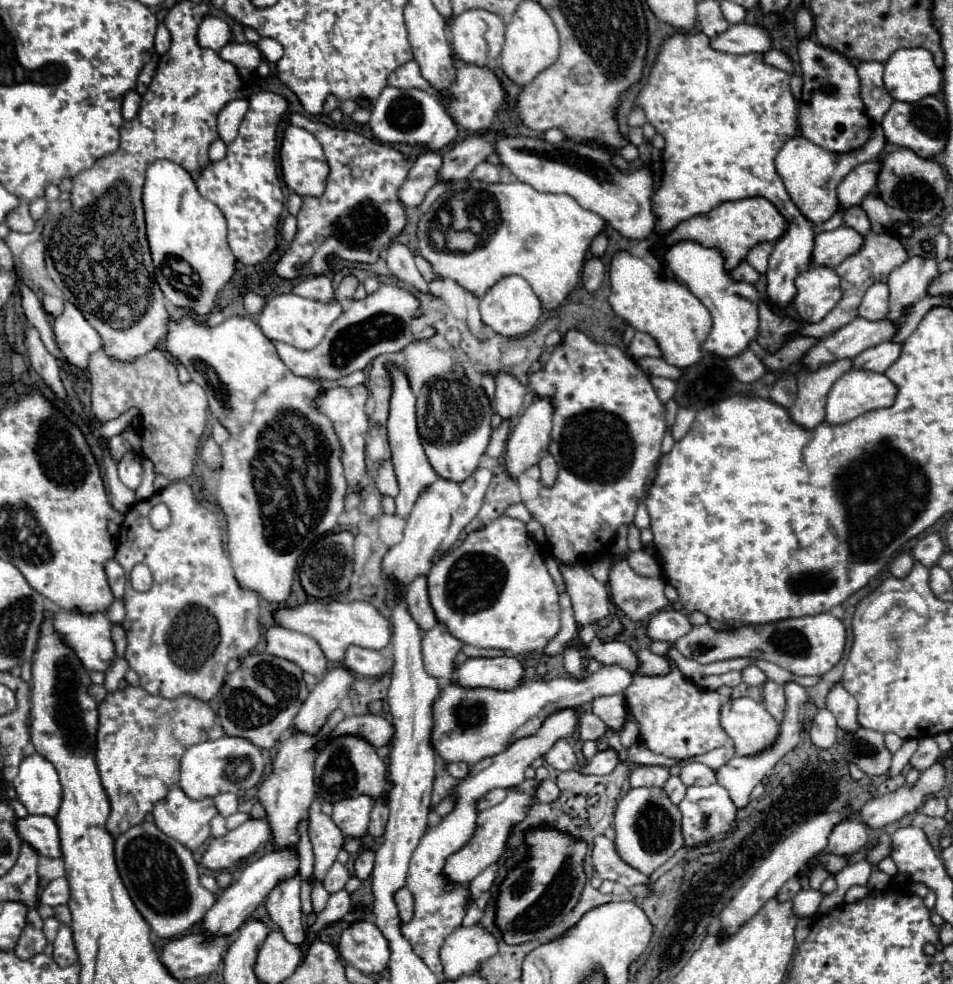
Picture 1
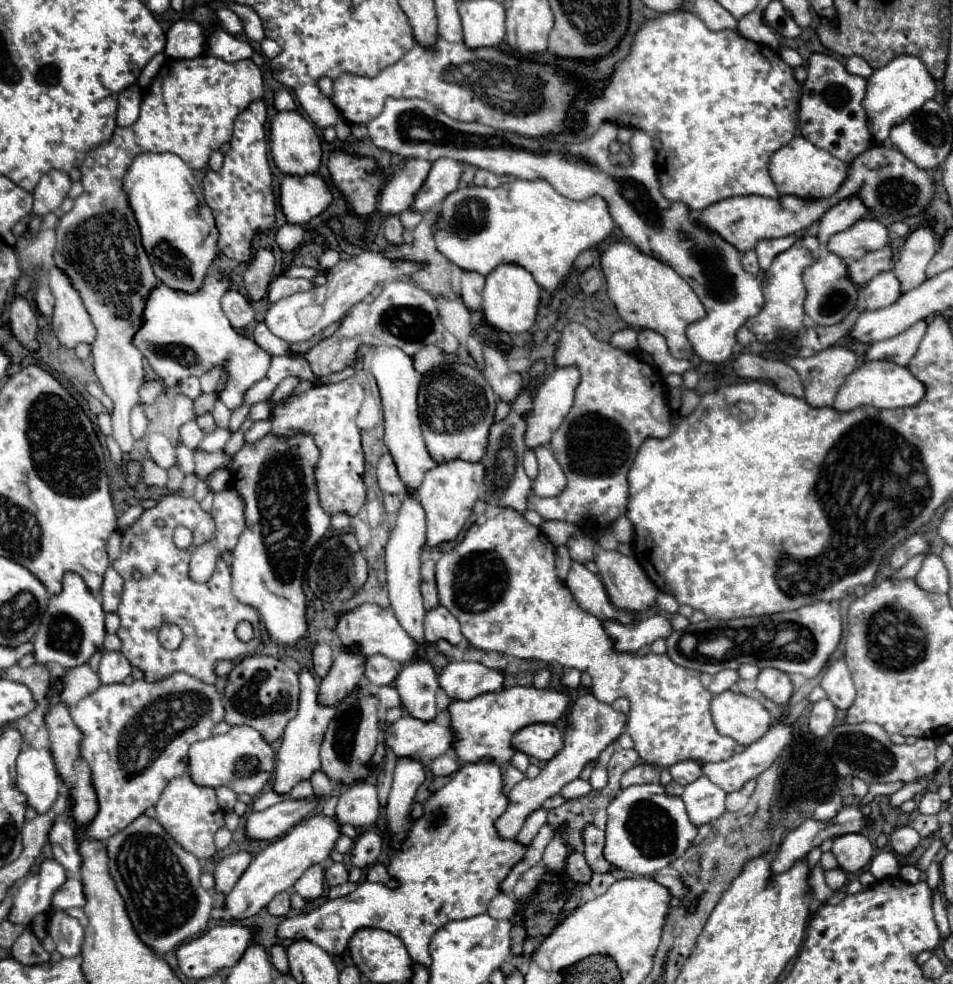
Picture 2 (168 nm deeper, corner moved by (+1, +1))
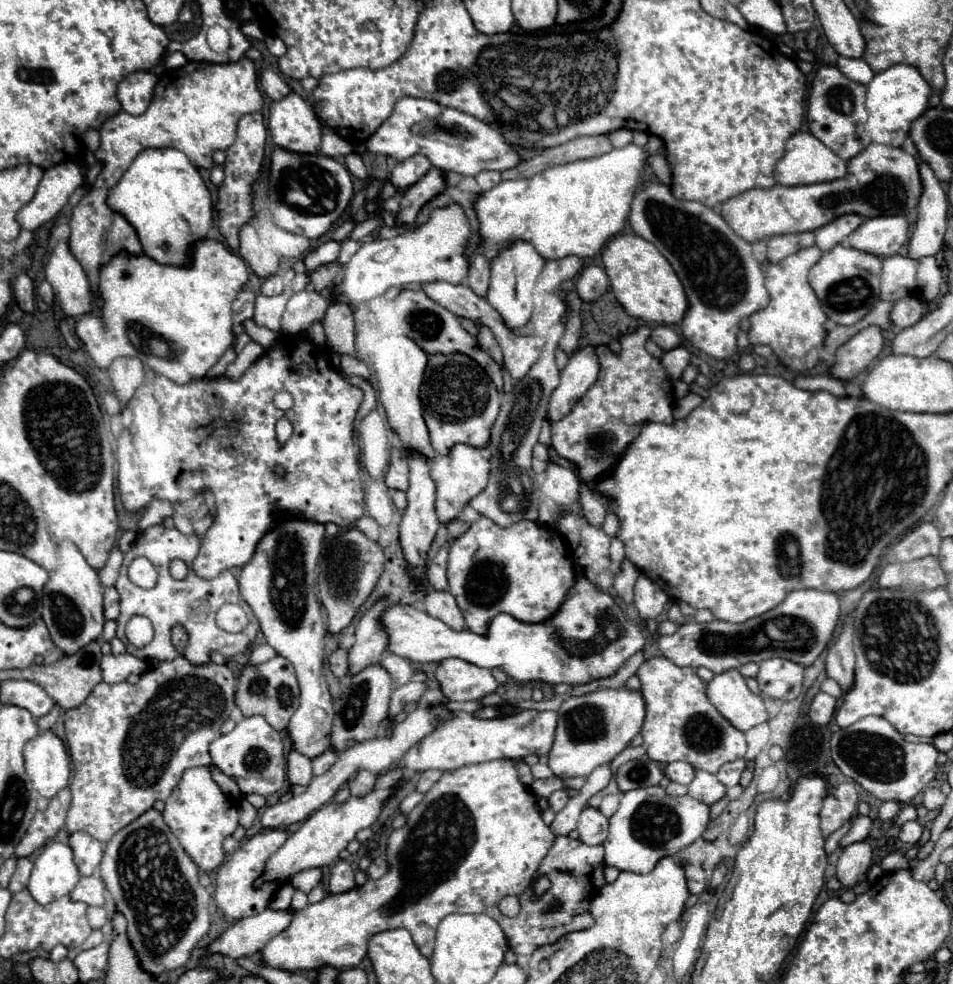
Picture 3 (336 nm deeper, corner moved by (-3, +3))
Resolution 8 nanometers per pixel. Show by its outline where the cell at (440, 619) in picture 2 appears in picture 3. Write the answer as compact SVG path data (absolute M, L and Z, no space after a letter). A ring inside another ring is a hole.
M430 589L424 599L424 609L428 615L438 617L440 621L444 621L448 627L452 627L456 631L462 631L466 627L464 615L462 615L460 607L456 605L456 599L450 591Z

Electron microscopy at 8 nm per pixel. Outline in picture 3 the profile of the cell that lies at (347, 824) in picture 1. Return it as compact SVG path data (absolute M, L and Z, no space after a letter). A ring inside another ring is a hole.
M358 771L356 773L356 777L348 783L348 789L350 789L350 793L354 795L354 797L360 797L360 795L366 795L368 791L372 791L372 787L374 787L374 783L376 783L376 775L372 775L370 771Z

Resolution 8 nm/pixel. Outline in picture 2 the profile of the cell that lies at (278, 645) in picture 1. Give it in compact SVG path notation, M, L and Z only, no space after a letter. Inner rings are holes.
M316 643L312 651L312 671L318 677L324 677L332 667L332 647L326 643Z

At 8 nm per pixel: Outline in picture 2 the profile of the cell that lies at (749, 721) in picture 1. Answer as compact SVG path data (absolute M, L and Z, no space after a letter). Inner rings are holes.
M732 691L712 699L712 717L722 735L732 737L744 747L758 741L772 725L772 717L760 701Z

